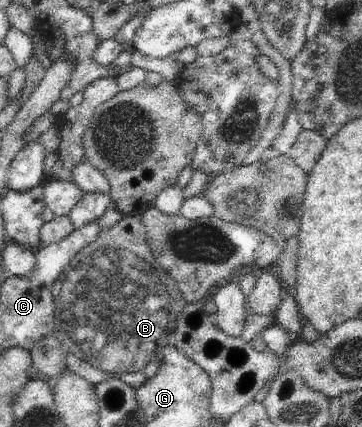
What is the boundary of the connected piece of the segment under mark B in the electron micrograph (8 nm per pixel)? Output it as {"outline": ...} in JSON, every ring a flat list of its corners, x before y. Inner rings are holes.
{"outline":[[141,215,124,216,115,227,102,231,99,239,79,251,51,285,55,307,54,335,65,351,92,367,107,371,110,377,121,376,123,372,141,373,149,363,163,360,163,353,172,345,177,317,189,302,183,299,171,275,159,267,147,247,146,238]]}

